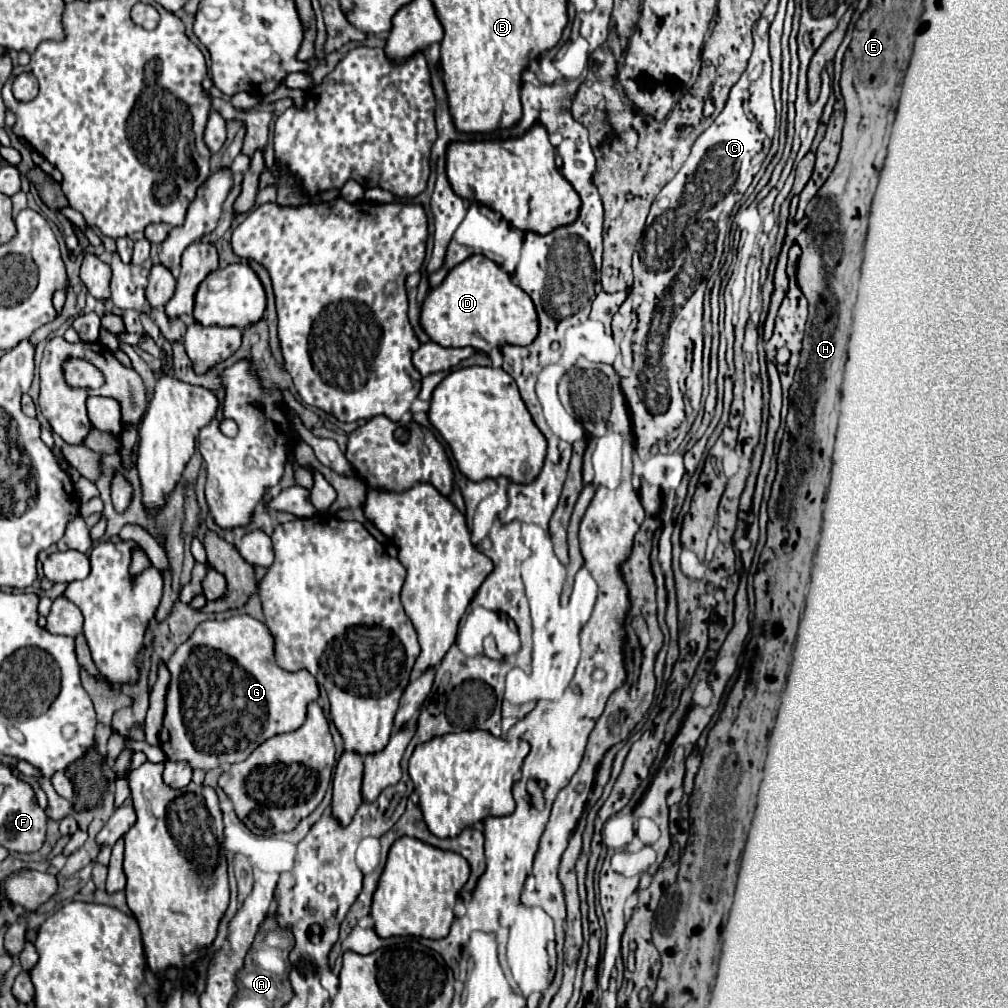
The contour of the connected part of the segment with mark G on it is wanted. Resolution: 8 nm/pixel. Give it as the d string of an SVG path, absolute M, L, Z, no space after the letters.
M247 614L201 622L175 650L167 668L171 672L171 682L159 744L169 760L185 760L193 768L201 770L243 762L265 740L297 730L305 722L307 706L319 698L317 682L307 670L287 672L277 666L275 640L271 638L271 632L263 622Z

